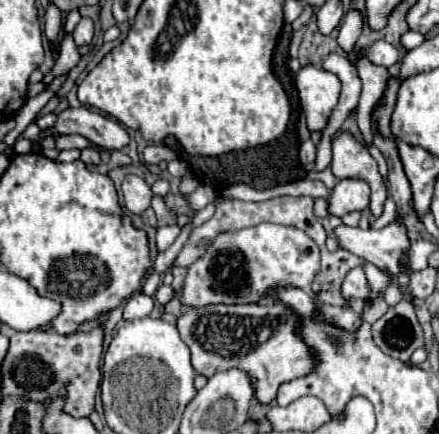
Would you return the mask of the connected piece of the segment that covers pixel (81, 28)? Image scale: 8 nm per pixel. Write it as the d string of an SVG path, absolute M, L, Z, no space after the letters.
M81 18L81 22L75 26L73 30L73 40L77 46L85 46L85 44L91 44L93 40L93 20L91 18Z

